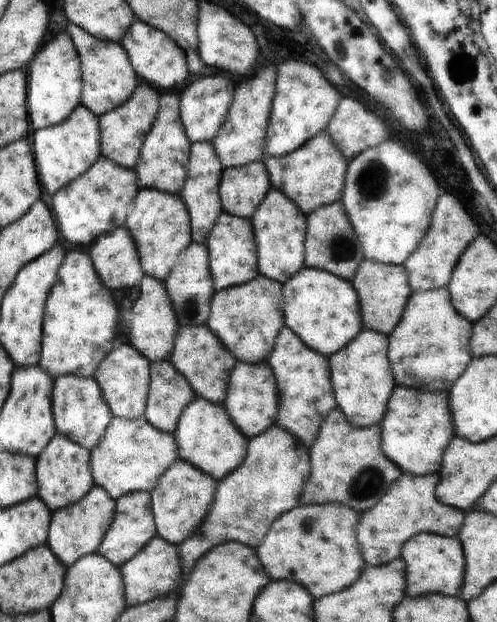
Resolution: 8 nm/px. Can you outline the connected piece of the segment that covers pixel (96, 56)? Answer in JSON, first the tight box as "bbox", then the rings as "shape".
{"bbox":[67,24,138,117],"shape":[[[70,24],[67,32],[77,45],[80,66],[82,66],[82,104],[99,117],[128,102],[133,92],[137,90],[138,82],[136,82],[137,72],[134,72],[133,66],[130,66],[131,60],[128,60],[125,47],[111,40],[93,37],[86,32],[86,29],[75,24]]]}

